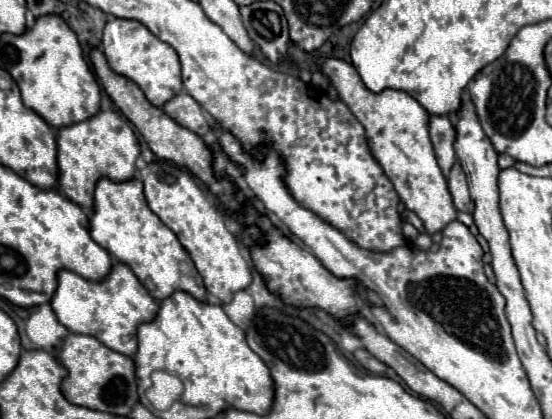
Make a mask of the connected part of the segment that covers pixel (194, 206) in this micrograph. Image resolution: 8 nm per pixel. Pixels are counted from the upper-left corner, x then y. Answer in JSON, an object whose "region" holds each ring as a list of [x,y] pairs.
{"region":[[[150,162],[138,172],[138,178],[144,184],[144,196],[150,210],[178,236],[180,244],[194,260],[206,292],[222,304],[228,304],[236,292],[244,290],[252,282],[252,274],[248,260],[240,252],[238,240],[228,232],[218,210],[206,200],[192,174],[172,162]]]}

